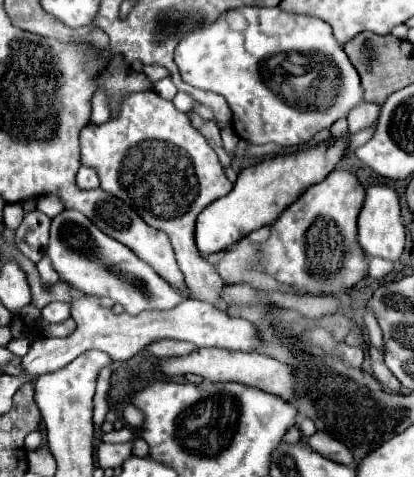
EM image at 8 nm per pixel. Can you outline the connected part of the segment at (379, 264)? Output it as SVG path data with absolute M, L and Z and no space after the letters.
M371 258L368 272L370 277L380 280L391 273L393 269L393 262L381 258Z

